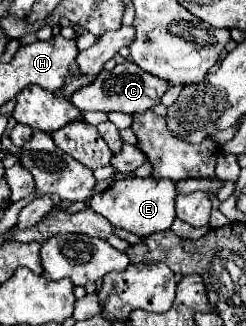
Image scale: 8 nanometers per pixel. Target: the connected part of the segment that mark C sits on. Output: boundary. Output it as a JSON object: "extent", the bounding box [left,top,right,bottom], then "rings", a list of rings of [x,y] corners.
{"extent":[70,60,168,114],"rings":[[[124,60],[124,62],[116,64],[112,70],[102,70],[92,84],[76,90],[70,98],[70,102],[76,108],[80,108],[82,112],[84,110],[92,110],[92,112],[98,112],[98,110],[116,112],[118,110],[118,112],[126,112],[126,114],[138,114],[138,112],[142,114],[142,112],[150,110],[152,106],[160,104],[160,98],[164,96],[166,90],[168,90],[168,82],[162,82],[160,78],[140,70],[134,62]]]}

